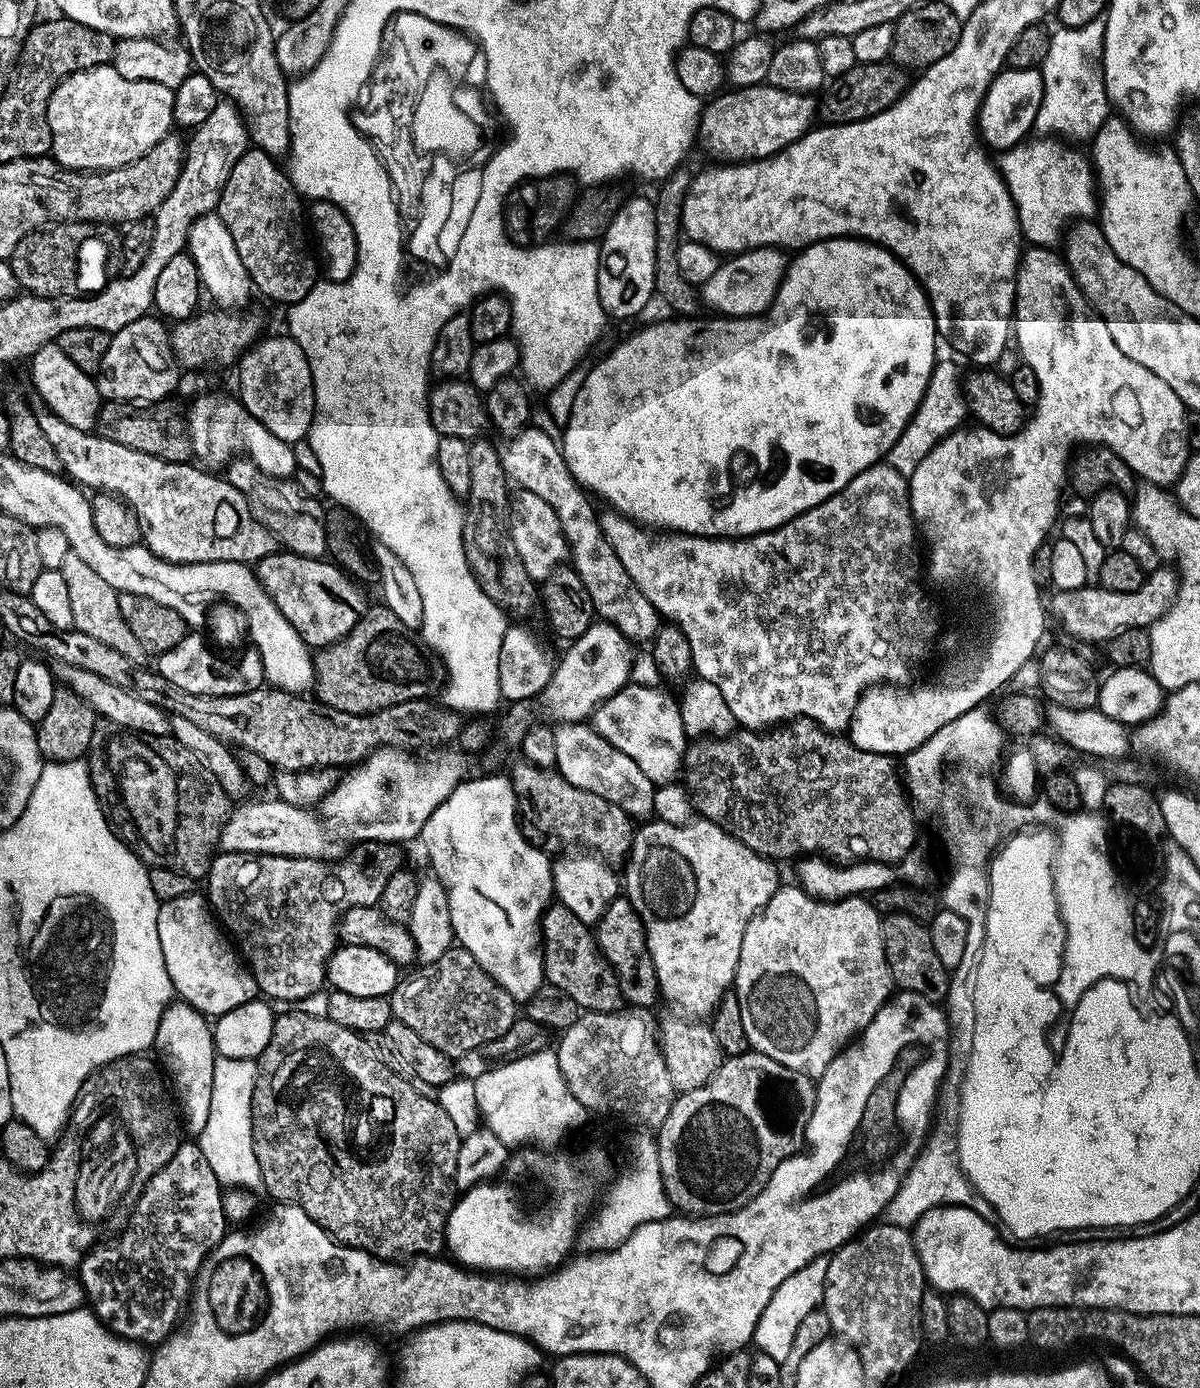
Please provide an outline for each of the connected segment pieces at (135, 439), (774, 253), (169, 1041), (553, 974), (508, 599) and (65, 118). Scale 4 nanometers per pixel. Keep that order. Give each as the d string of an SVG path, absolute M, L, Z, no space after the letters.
M104 402L100 406L100 415L96 418L95 431L101 436L110 438L110 442L118 442L122 446L130 446L130 450L138 450L142 454L154 454L154 458L162 458L166 462L185 463L192 456L191 442L185 427L185 417L172 402L154 402L149 405L150 419L144 421L145 410L136 402Z
M760 247L748 249L729 257L724 263L719 263L714 274L701 287L702 300L705 305L713 308L713 313L724 318L735 318L738 316L758 316L768 311L772 305L772 299L776 297L776 291L780 287L783 276L787 272L790 263L787 253L783 249L772 247Z
M169 1003L168 1007L164 1009L164 1013L160 1015L154 1037L154 1048L155 1044L157 1052L155 1055L170 1081L171 1091L174 1093L179 1111L182 1113L183 1131L187 1135L188 1132L192 1135L189 1137L198 1138L202 1134L202 1130L206 1130L206 1122L210 1118L214 1066L218 1057L216 1043L212 1041L212 1024L201 1012L194 1010L189 1004Z
M559 902L549 904L540 920L540 950L544 953L544 979L566 994L581 1010L618 1012L622 1008L620 983L612 965L600 955L594 932Z
M485 438L469 443L470 490L464 513L464 548L469 570L478 586L509 617L528 616L538 608L538 584L526 574L526 566L514 546L510 527L510 481L502 470L497 445Z
M96 64L81 72L71 72L63 77L52 97L48 100L48 125L52 135L51 159L61 169L73 172L109 172L112 168L121 168L133 164L142 154L152 149L163 136L173 131L174 114L173 89L162 86L162 82L142 82L122 78L111 64Z

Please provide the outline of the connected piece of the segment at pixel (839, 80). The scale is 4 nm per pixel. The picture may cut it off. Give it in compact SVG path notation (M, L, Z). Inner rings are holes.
M874 62L856 64L844 75L833 79L831 84L823 91L817 105L817 117L823 125L853 124L856 121L864 121L868 117L882 114L894 102L904 97L904 91L908 89L910 76L899 64L891 62Z

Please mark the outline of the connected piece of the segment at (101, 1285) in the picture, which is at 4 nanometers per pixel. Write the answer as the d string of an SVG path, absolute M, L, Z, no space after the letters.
M184 1142L181 1143L180 1148L174 1154L174 1158L170 1158L170 1162L165 1165L164 1171L155 1172L147 1182L147 1186L142 1188L133 1203L132 1209L129 1211L128 1221L121 1232L115 1237L113 1244L97 1243L95 1247L89 1251L88 1255L81 1258L78 1265L78 1279L82 1287L84 1287L87 1299L90 1301L91 1311L96 1313L98 1319L111 1332L121 1336L124 1340L132 1340L141 1346L148 1346L151 1342L152 1336L148 1332L164 1332L163 1334L171 1334L176 1331L178 1325L182 1320L182 1313L186 1308L186 1301L189 1299L192 1291L192 1285L196 1279L196 1274L200 1267L204 1265L204 1260L211 1254L216 1243L220 1241L222 1233L225 1233L228 1228L228 1221L223 1212L223 1195L222 1185L214 1170L211 1169L210 1164L206 1162L206 1154L202 1154L199 1143Z

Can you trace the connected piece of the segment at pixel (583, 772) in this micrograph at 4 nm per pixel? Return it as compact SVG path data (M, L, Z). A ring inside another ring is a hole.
M584 722L561 724L555 729L555 735L554 752L557 754L557 758L554 768L566 778L566 782L570 782L582 790L590 790L590 794L598 794L598 798L606 798L606 802L614 802L614 806L618 806L626 815L633 818L639 818L639 816L648 818L653 815L652 802L655 791L653 782L650 778L646 778L646 774L642 774L642 770L638 770L638 762L634 762L634 758L630 758L626 754L622 754L622 750L610 746L610 742L606 742L606 738L599 736L595 728Z

